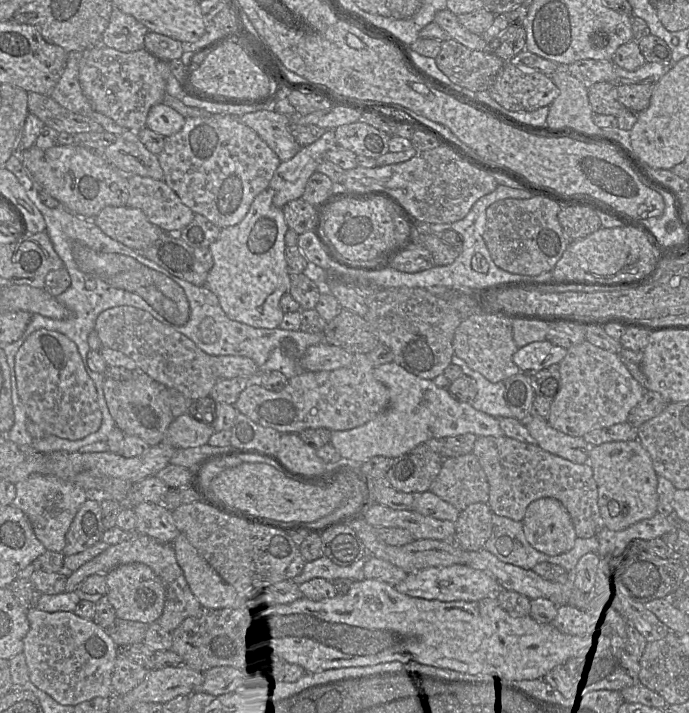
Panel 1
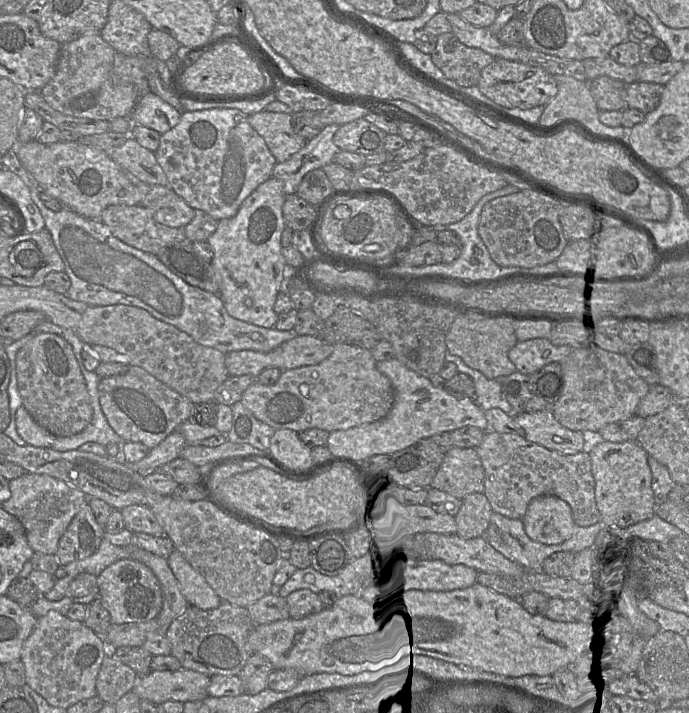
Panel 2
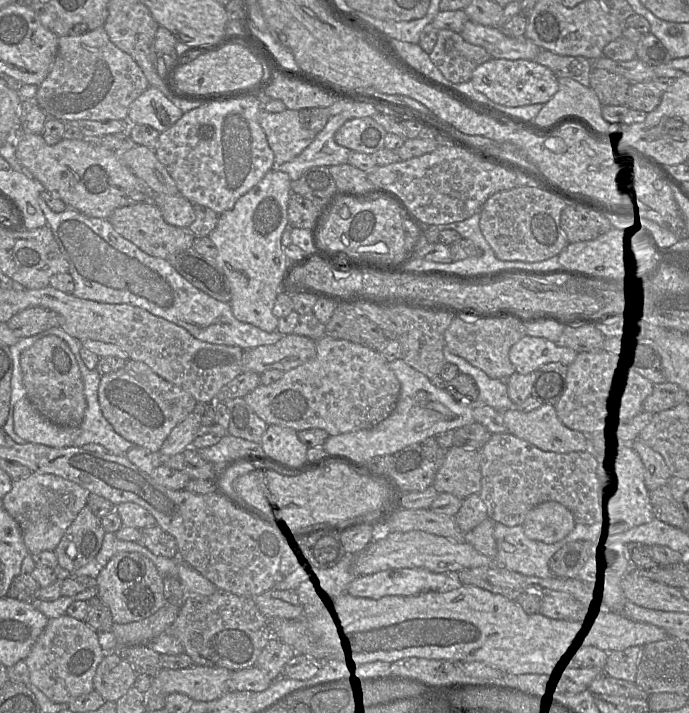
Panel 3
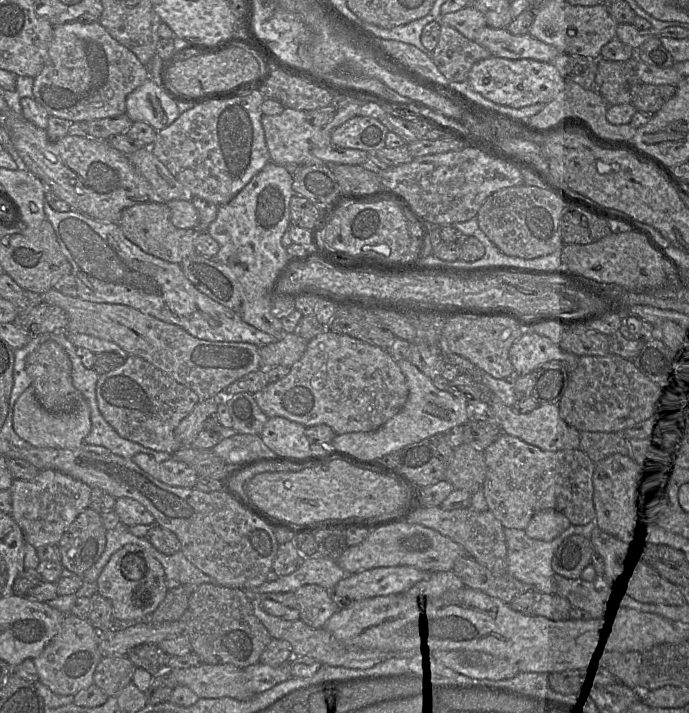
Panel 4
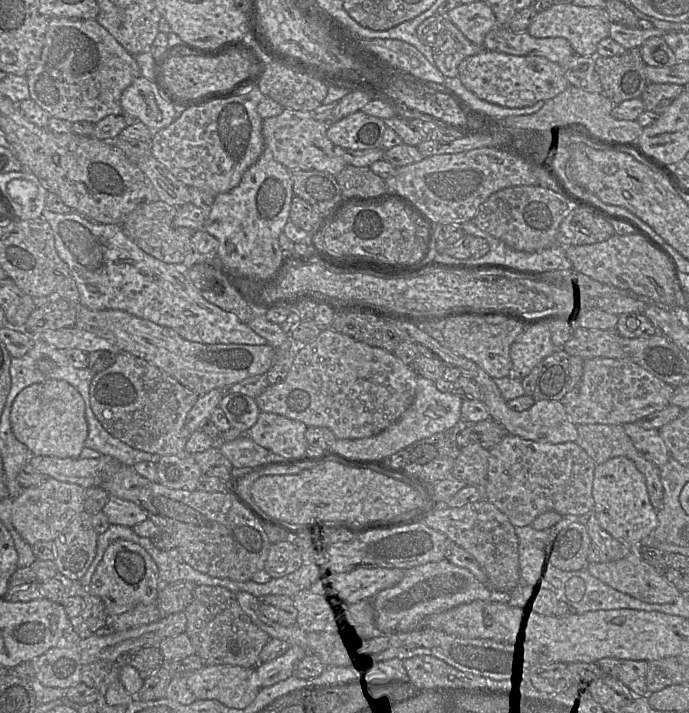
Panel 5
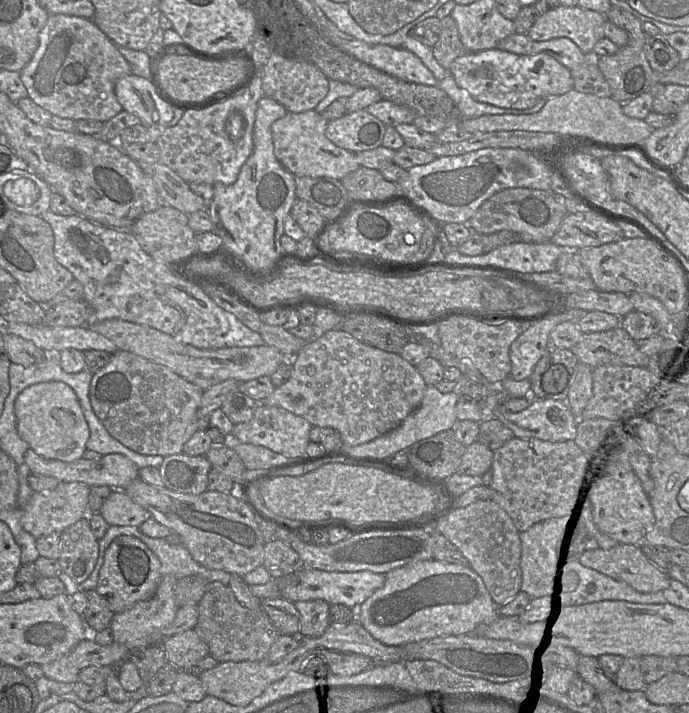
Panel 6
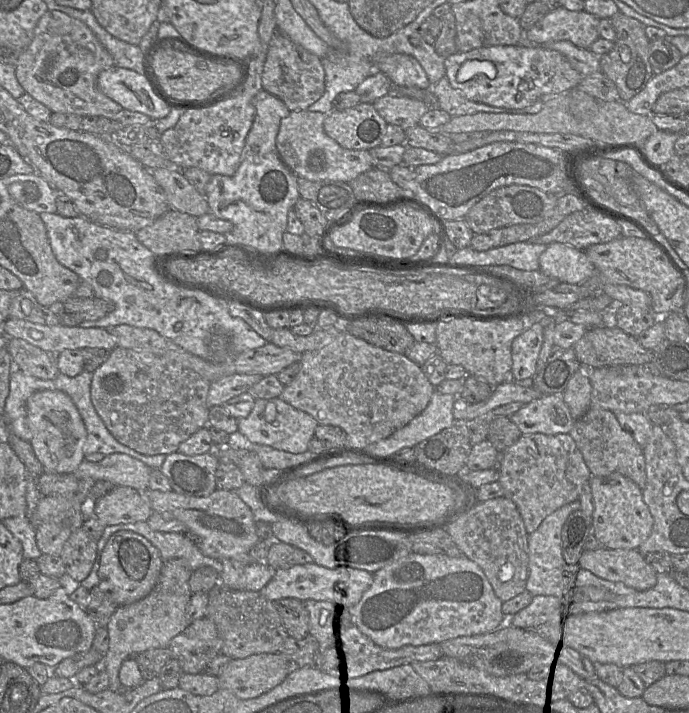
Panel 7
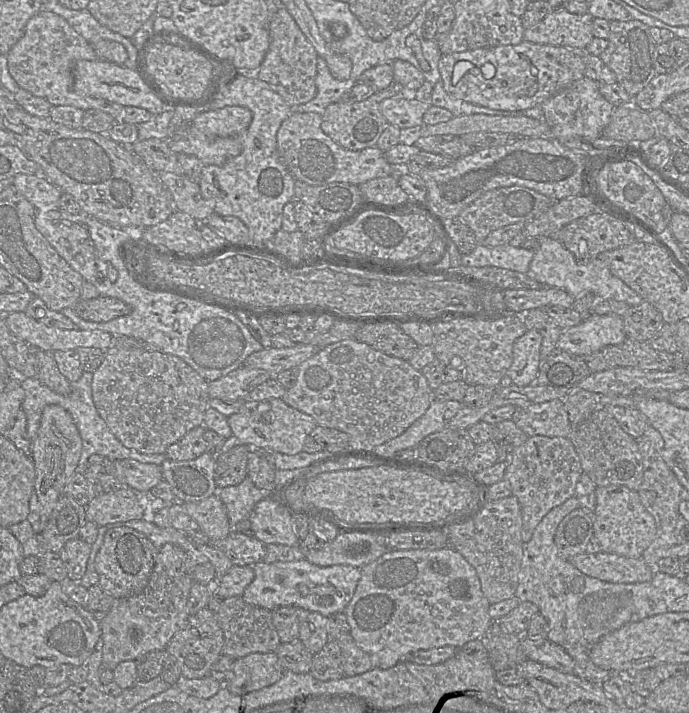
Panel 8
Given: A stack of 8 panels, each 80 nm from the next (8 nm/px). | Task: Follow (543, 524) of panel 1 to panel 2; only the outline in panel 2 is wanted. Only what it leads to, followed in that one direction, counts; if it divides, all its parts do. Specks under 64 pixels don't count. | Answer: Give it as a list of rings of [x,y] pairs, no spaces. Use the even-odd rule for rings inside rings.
[[[553,495],[533,498],[527,506],[522,523],[531,540],[545,545],[566,541],[576,526],[570,506]]]

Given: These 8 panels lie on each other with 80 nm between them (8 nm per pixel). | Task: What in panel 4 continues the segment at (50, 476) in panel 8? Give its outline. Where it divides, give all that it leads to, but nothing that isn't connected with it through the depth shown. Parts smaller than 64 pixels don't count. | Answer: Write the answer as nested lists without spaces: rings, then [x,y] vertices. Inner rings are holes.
[[[28,387],[17,399],[14,405],[13,429],[24,441],[37,448],[79,449],[91,431],[90,407],[87,401],[79,395],[76,407],[65,413],[51,413],[38,402],[34,389]]]

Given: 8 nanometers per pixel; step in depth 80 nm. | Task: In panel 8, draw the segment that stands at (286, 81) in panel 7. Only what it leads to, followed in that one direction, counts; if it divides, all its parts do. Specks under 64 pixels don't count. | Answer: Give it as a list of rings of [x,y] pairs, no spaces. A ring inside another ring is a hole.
[[[286,7],[279,8],[271,18],[269,35],[269,48],[256,71],[256,78],[267,83],[290,107],[309,102],[317,93],[315,79],[318,55]]]

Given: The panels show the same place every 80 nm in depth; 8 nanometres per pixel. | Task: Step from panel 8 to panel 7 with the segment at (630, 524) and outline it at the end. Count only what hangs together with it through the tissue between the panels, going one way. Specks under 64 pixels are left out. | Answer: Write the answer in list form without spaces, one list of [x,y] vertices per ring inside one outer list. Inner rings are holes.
[[[612,473],[605,477],[592,476],[589,484],[594,501],[593,525],[596,537],[604,544],[605,550],[638,550],[650,536],[653,529],[653,517],[643,500],[642,489],[631,479],[618,473]]]

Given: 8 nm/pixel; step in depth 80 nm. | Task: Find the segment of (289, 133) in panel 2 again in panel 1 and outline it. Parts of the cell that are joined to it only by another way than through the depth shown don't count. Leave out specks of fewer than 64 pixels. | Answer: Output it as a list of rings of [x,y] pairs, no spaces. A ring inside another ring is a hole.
[[[260,110],[239,117],[275,152],[281,162],[294,157],[300,145],[289,132],[290,117],[275,111]]]

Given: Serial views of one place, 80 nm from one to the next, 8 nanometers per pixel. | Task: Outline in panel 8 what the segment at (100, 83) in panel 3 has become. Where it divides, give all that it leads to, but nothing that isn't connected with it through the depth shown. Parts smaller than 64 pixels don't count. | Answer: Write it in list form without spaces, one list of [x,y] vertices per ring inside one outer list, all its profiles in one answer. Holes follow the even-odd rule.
[[[40,10],[26,24],[22,38],[9,50],[7,56],[10,75],[20,88],[44,98],[53,106],[74,106],[87,111],[97,109],[123,122],[125,106],[105,99],[81,96],[74,91],[73,69],[79,60],[98,60],[94,48],[60,15]]]

